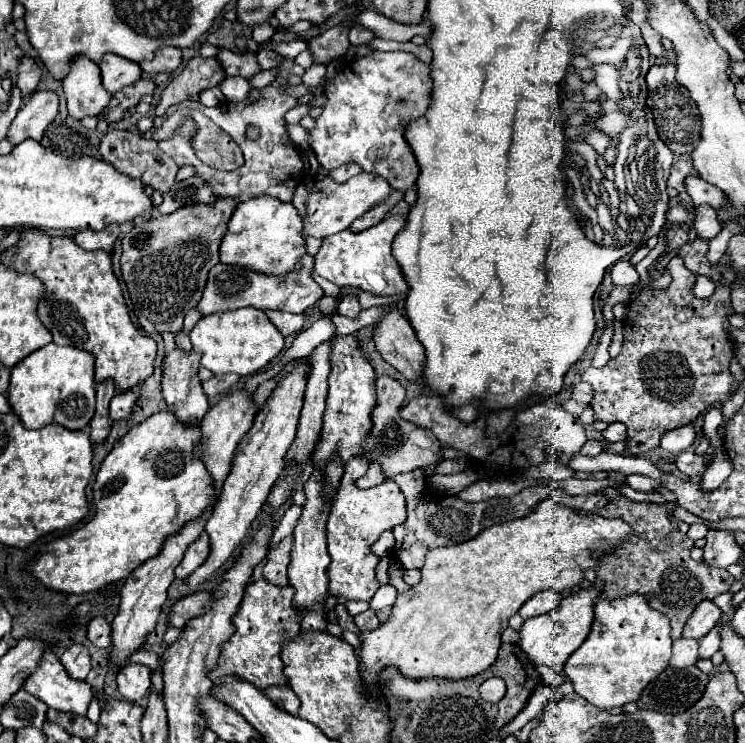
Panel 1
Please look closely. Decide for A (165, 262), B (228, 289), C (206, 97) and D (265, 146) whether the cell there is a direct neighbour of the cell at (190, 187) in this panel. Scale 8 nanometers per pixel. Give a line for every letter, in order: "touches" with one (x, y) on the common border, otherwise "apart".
A: touches (191, 204)
B: apart
C: apart
D: touches (206, 183)

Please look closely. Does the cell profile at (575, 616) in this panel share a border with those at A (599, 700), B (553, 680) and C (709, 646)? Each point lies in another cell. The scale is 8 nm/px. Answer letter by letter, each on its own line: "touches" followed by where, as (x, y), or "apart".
A: touches (584, 640)
B: touches (552, 669)
C: apart

